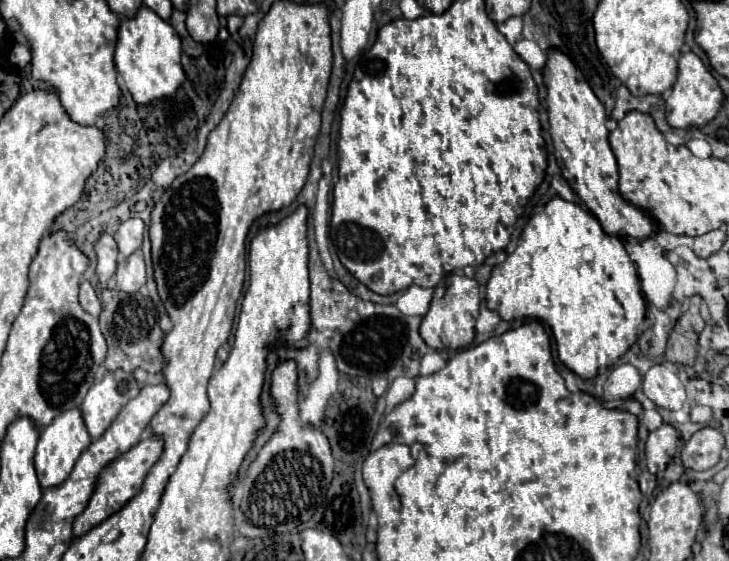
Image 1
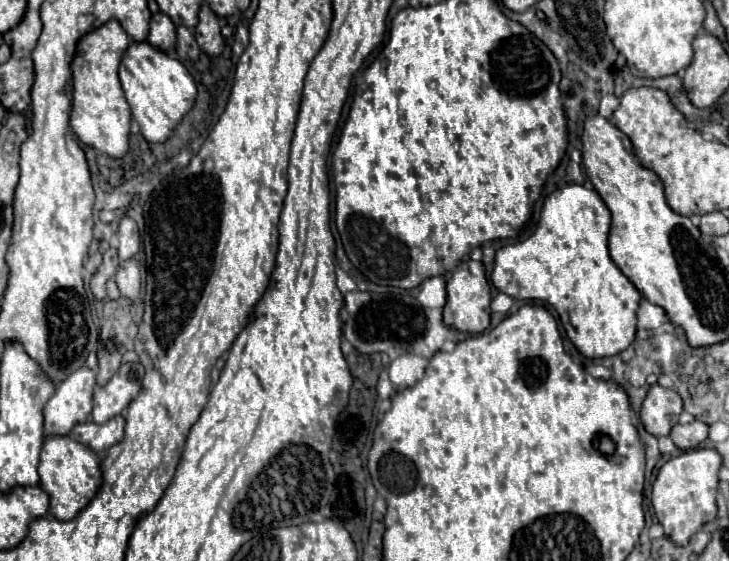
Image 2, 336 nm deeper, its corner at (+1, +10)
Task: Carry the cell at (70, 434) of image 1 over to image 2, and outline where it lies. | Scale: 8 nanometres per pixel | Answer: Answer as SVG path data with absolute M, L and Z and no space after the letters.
M84 366L56 388L44 406L44 436L66 436L76 424L88 422L94 384L96 374Z

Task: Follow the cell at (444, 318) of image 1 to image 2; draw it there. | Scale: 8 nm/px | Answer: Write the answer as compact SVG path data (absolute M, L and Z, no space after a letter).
M464 260L458 264L458 268L454 270L452 278L446 284L446 306L444 306L444 324L446 326L454 326L460 332L472 332L472 334L480 334L490 326L490 286L486 282L486 274L484 274L484 266L482 262L476 260Z

